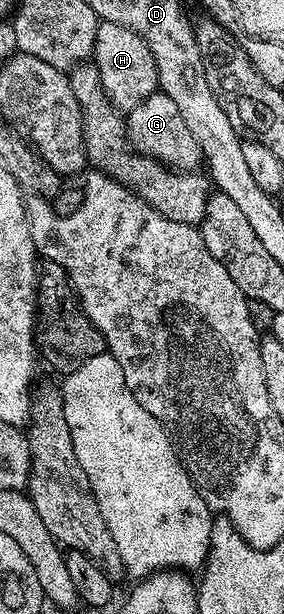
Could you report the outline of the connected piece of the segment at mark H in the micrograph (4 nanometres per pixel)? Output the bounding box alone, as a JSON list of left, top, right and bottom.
[92,21,158,111]

